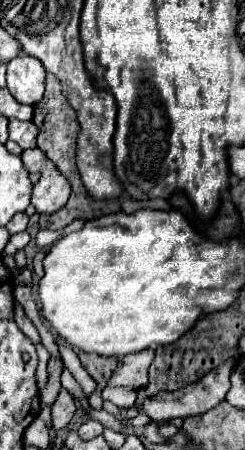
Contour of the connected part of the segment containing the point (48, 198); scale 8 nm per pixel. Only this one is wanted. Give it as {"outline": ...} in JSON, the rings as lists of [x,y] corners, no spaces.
{"outline":[[[25,150],[21,154],[21,160],[27,168],[27,172],[39,174],[39,182],[33,186],[31,192],[31,204],[39,214],[53,214],[61,210],[71,194],[71,186],[67,178],[57,172],[55,164],[47,160],[47,156],[39,150]]]}

